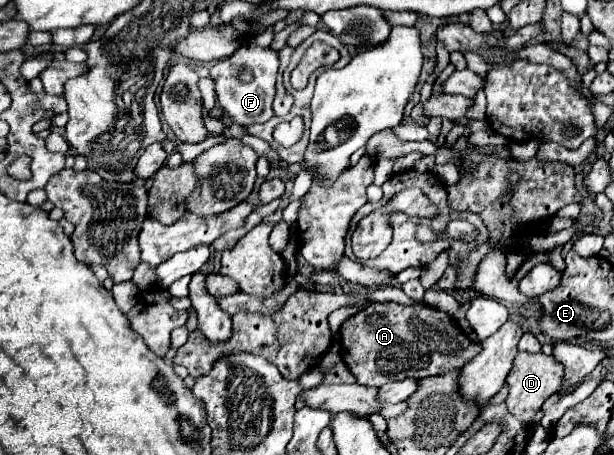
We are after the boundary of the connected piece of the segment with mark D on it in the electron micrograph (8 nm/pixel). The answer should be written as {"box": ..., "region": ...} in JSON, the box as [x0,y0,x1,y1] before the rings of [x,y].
{"box":[507,352,563,424],"region":[[[519,352],[515,358],[515,364],[511,368],[511,386],[509,386],[509,396],[507,396],[507,408],[513,416],[521,418],[521,424],[531,424],[535,414],[541,410],[543,402],[557,392],[557,388],[561,386],[561,376],[563,376],[563,368],[561,364],[557,364],[555,356],[547,356],[547,354],[525,354]]]}

